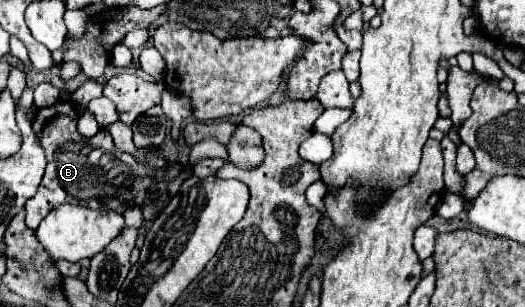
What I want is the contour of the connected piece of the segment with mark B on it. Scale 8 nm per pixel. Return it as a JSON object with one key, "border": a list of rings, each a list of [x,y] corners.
{"border":[[[63,100],[51,108],[41,108],[35,112],[33,130],[45,150],[47,170],[35,198],[25,204],[27,226],[31,230],[37,230],[45,214],[59,204],[75,204],[91,210],[117,210],[119,214],[131,206],[141,206],[149,194],[149,188],[155,184],[151,172],[167,166],[167,160],[159,148],[149,148],[145,162],[139,164],[133,156],[117,150],[113,138],[105,130],[93,138],[83,138],[77,132],[77,118],[79,114],[75,106]]]}

